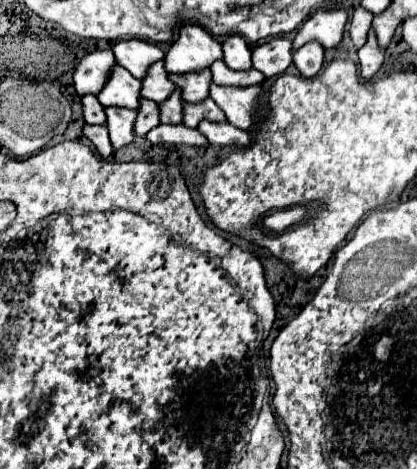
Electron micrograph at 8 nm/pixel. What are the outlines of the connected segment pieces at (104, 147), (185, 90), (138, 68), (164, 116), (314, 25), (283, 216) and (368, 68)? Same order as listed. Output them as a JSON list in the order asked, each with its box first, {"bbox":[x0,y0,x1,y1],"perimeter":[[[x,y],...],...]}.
[{"bbox":[84,124,112,158],"perimeter":[[[84,124],[84,136],[96,146],[98,154],[102,158],[108,158],[112,154],[112,146],[110,146],[110,138],[108,138],[108,130],[106,126],[90,126],[90,124]]]},{"bbox":[170,70,212,102],"perimeter":[[[210,70],[186,72],[186,74],[170,74],[170,82],[174,82],[182,90],[182,98],[186,102],[202,102],[208,96],[208,86],[212,82]]]},{"bbox":[112,40,164,80],"perimeter":[[[122,40],[116,42],[112,46],[116,64],[126,68],[134,78],[142,80],[146,76],[146,70],[150,64],[158,62],[164,58],[164,52],[150,44],[150,42],[142,42],[142,40]]]},{"bbox":[158,90,182,124],"perimeter":[[[174,90],[174,94],[170,94],[170,98],[166,98],[166,102],[162,102],[158,108],[160,108],[160,122],[162,124],[180,124],[182,122],[180,90]]]},{"bbox":[294,8,348,48],"perimeter":[[[320,8],[300,26],[294,44],[302,46],[310,40],[316,40],[324,48],[334,48],[342,40],[346,18],[348,16],[342,8]]]},{"bbox":[264,206,306,233],"perimeter":[[[296,206],[296,208],[288,208],[288,210],[278,210],[270,216],[264,218],[264,226],[274,233],[282,233],[292,225],[296,225],[304,220],[306,210]]]},{"bbox":[358,30,384,80],"perimeter":[[[374,30],[368,32],[366,44],[358,50],[358,58],[360,58],[360,74],[366,80],[370,80],[378,72],[378,68],[382,66],[382,58],[384,58],[382,48],[376,42],[376,32]]]}]

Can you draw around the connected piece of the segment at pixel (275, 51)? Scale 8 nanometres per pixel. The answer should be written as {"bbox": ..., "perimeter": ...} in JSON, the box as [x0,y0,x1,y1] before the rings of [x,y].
{"bbox":[252,38,292,78],"perimeter":[[[272,38],[252,50],[252,68],[266,78],[282,74],[292,62],[292,42],[288,38]]]}

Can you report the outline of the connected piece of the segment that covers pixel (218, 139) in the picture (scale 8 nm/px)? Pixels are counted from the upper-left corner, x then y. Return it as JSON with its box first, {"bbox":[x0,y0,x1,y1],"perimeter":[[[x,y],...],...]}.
{"bbox":[198,122,250,146],"perimeter":[[[200,122],[198,130],[208,138],[210,144],[216,146],[250,146],[250,134],[246,130],[230,126],[228,122]]]}

